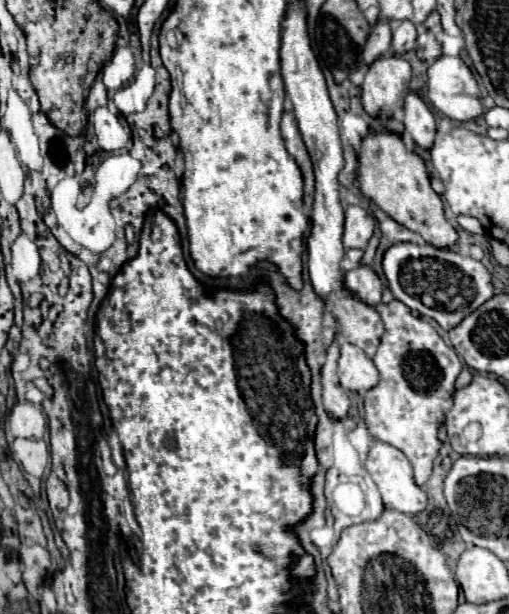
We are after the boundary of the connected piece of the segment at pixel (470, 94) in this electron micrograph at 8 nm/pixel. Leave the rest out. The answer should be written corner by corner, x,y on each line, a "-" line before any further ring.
440,56
428,68
428,100
432,106
448,116
454,122
468,122
476,120
482,114
482,100
478,84
470,72
470,68
462,62
460,56

